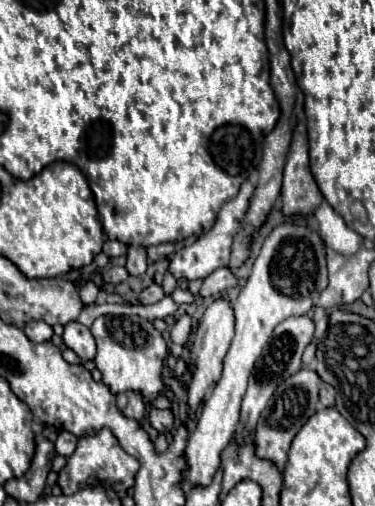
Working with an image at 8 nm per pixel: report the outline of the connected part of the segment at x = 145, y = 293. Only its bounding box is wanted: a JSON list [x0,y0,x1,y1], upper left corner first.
[138,284,164,304]

